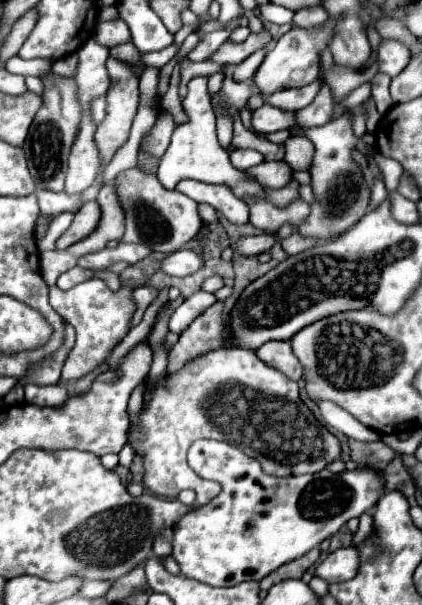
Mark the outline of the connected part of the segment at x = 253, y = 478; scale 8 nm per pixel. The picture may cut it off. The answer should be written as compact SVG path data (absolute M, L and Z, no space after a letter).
M202 439L202 441L196 441L190 451L188 451L188 463L190 467L200 475L200 477L206 477L206 479L212 479L212 481L218 481L222 485L222 493L212 499L208 505L200 507L200 509L194 509L190 513L186 513L176 525L174 525L174 553L172 557L178 561L180 569L182 569L182 575L190 577L190 579L196 579L196 581L204 581L204 579L212 579L212 583L208 585L214 585L214 587L222 587L222 585L238 585L242 581L260 581L264 579L268 573L276 571L280 565L284 563L290 563L302 555L306 555L310 549L318 547L324 539L330 539L346 521L350 521L352 517L360 517L362 513L368 513L374 509L376 501L382 497L384 493L384 477L380 471L372 469L372 467L362 467L362 469L356 469L356 471L344 471L344 473L332 473L328 469L322 469L320 473L314 473L314 475L288 475L288 477L270 477L266 475L262 469L260 469L260 463L248 455L244 455L240 449L228 445L228 443L222 443L222 441L212 441L212 439Z

